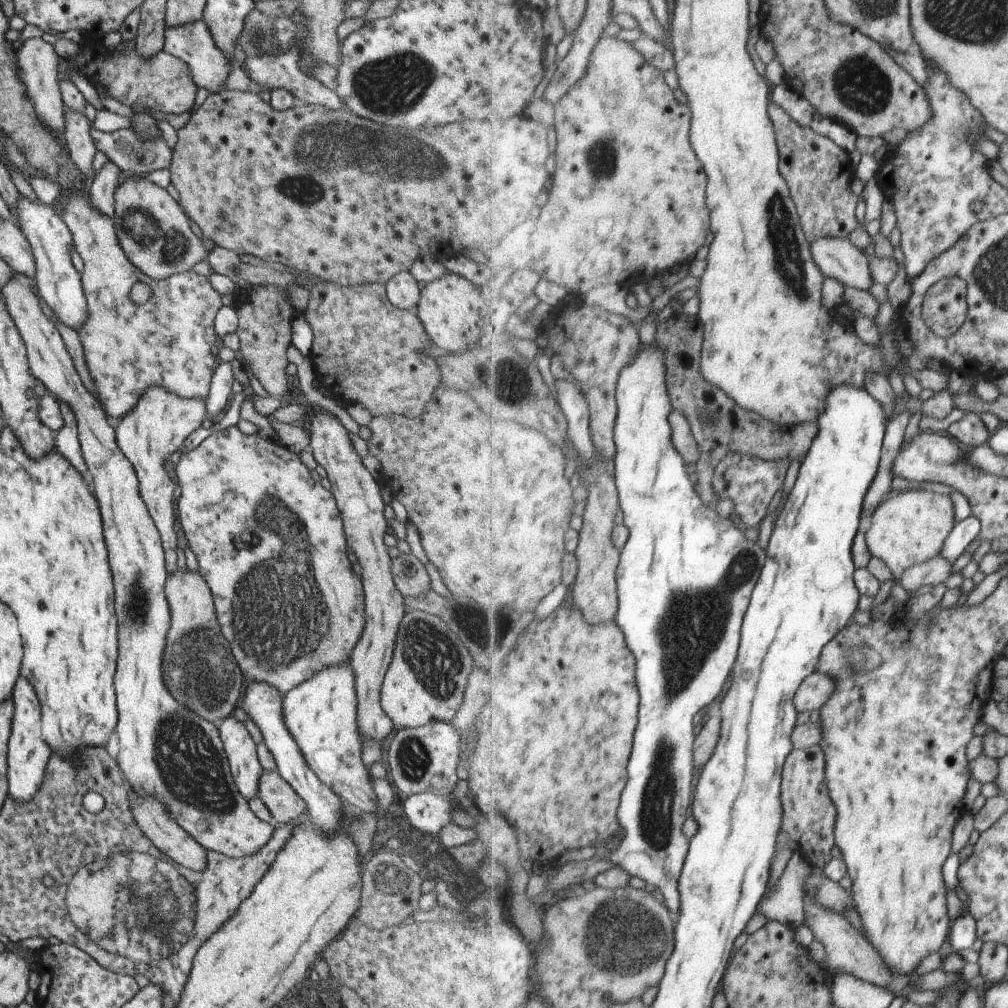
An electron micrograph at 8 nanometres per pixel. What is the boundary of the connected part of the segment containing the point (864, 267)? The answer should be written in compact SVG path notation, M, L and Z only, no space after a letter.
M819 237L812 244L812 254L822 273L845 287L867 291L874 283L871 258L849 238Z

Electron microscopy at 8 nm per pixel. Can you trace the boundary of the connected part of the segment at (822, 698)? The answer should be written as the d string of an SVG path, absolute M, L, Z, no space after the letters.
M815 671L802 682L794 698L798 712L821 710L837 688L836 681L831 676Z

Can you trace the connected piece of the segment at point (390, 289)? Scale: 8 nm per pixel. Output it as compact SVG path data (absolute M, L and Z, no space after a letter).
M410 269L399 271L383 284L387 300L395 308L407 310L416 306L420 290L414 277Z

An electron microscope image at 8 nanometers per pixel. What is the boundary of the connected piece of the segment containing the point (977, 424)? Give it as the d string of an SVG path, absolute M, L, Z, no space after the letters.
M966 413L957 422L951 424L946 431L957 442L965 446L978 447L987 445L992 434L983 422L980 413Z

